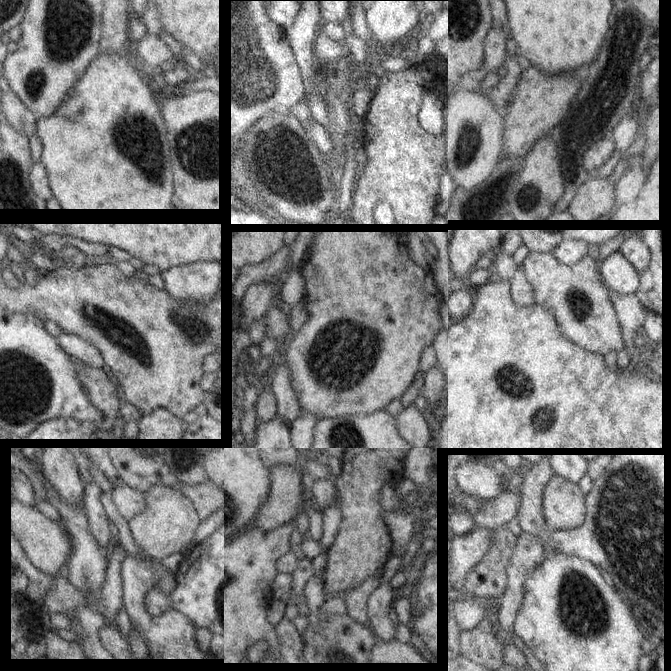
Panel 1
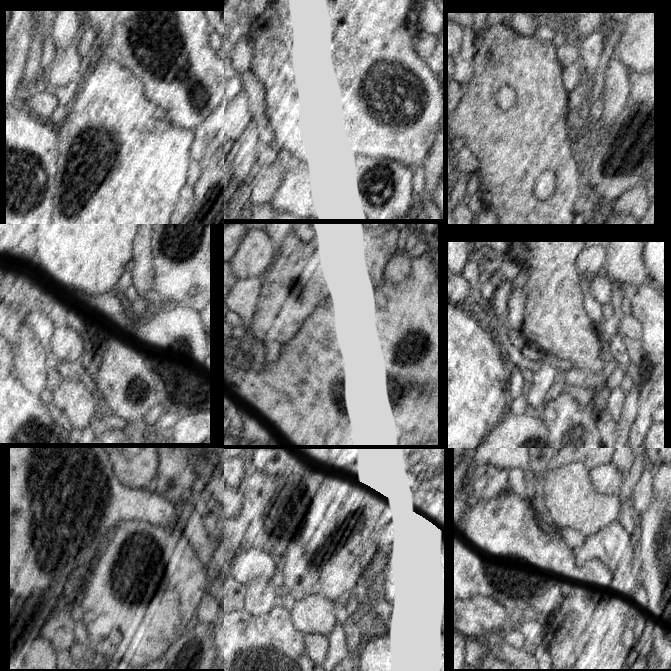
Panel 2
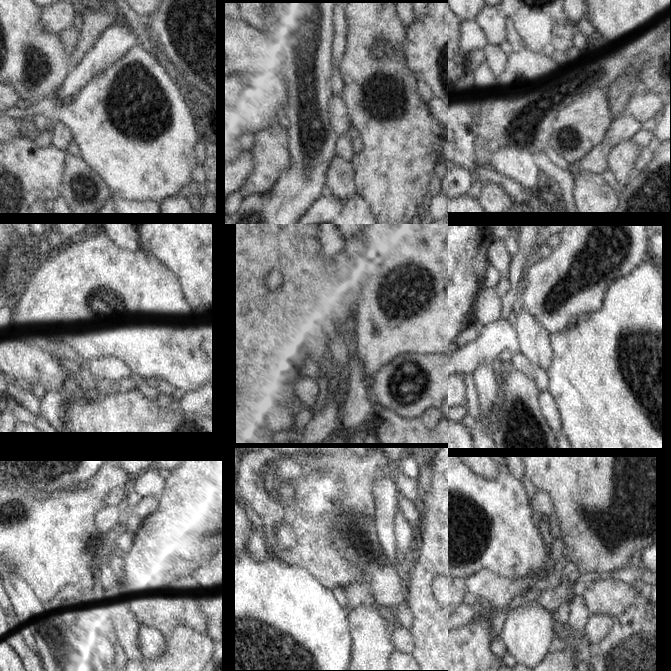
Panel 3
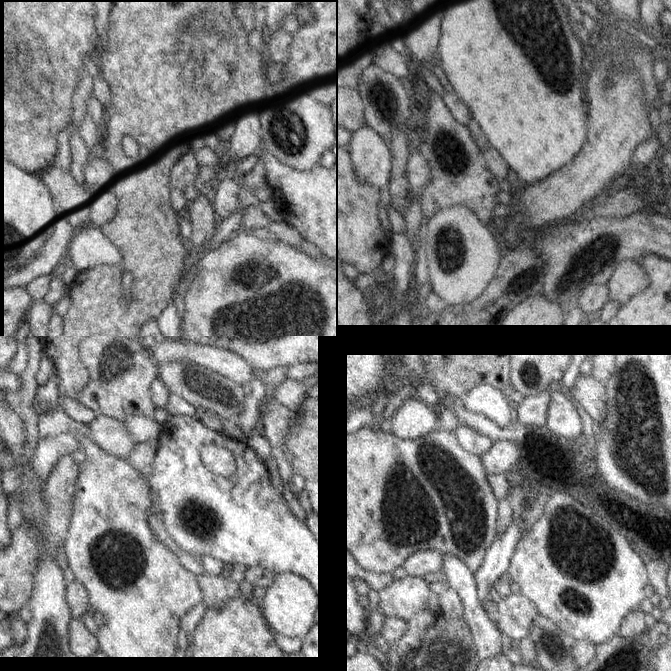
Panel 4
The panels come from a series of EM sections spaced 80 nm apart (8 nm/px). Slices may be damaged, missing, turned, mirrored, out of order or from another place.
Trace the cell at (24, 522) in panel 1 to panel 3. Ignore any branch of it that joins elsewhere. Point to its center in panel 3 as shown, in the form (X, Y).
(4, 658)

